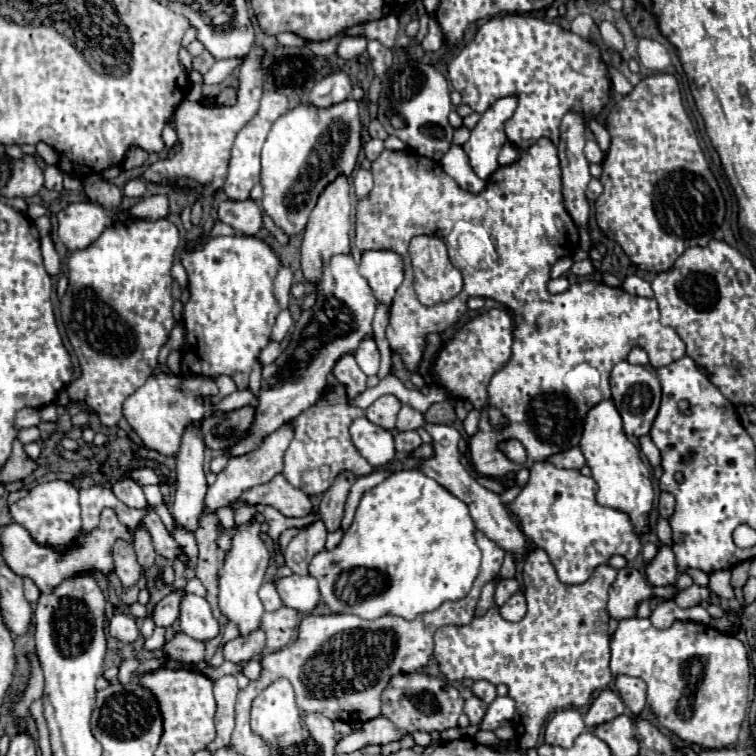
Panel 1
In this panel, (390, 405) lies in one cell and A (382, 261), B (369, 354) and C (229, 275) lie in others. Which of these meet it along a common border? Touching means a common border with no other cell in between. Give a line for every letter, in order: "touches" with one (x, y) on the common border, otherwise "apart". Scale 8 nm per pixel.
A: apart
B: apart
C: apart

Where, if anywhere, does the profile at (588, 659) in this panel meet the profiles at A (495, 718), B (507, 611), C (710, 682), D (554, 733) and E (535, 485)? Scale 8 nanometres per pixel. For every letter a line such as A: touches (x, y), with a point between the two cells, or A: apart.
A: touches (513, 699)
B: touches (521, 618)
C: touches (609, 657)
D: touches (552, 714)
E: touches (557, 572)

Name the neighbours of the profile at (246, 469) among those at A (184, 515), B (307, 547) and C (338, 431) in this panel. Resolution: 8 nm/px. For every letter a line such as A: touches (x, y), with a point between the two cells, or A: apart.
A: touches (205, 496)
B: apart
C: touches (288, 445)

